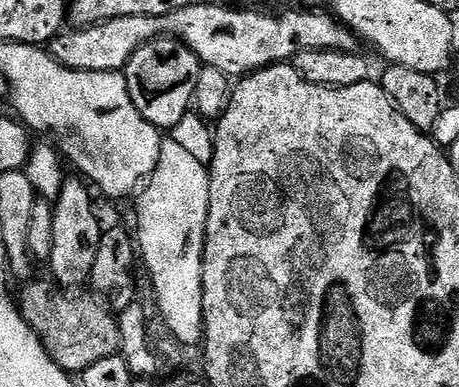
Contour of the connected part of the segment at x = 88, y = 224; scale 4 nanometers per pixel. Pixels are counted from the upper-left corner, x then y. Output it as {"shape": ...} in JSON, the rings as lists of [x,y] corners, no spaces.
{"shape":[[[65,178],[54,201],[54,249],[50,249],[50,257],[46,260],[46,267],[52,270],[51,278],[64,289],[80,289],[83,288],[83,283],[85,286],[91,280],[102,234],[100,219],[92,204],[93,192],[83,178],[75,178]]]}

